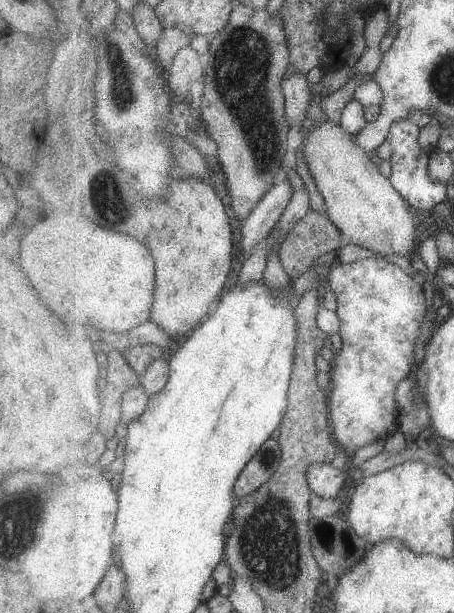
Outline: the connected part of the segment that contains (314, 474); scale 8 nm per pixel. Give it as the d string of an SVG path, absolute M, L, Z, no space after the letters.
M315 463L307 471L307 480L312 493L322 497L340 496L345 478L347 478L345 468L333 468L327 463Z

